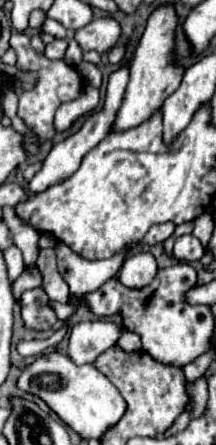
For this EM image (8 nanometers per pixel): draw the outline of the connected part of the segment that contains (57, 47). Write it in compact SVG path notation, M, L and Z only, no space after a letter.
M54 39L52 43L46 45L44 55L46 55L48 59L62 59L62 57L64 57L64 51L66 51L66 45L68 45L68 41L58 41L58 39Z

